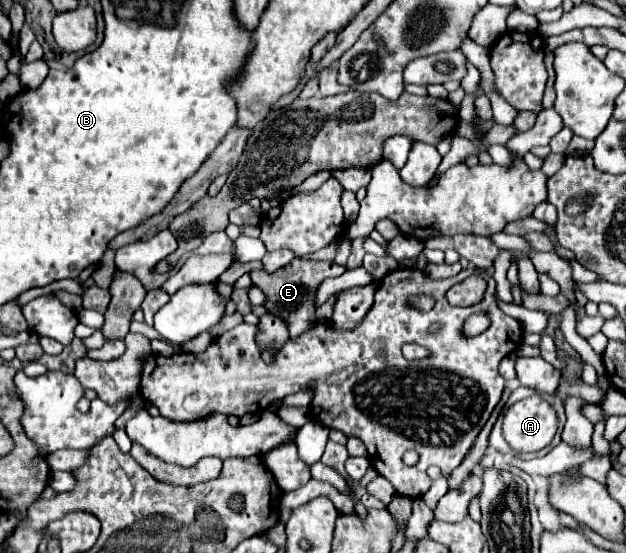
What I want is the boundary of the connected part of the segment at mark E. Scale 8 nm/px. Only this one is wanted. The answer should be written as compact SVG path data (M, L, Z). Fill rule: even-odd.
M294 259L290 265L278 269L276 273L266 273L266 271L250 271L250 279L254 285L266 295L266 301L262 307L266 313L280 317L290 331L290 339L300 337L310 325L316 323L314 311L316 311L316 291L320 283L328 277L338 277L346 269L344 265L336 265L334 261L312 261L312 259Z

